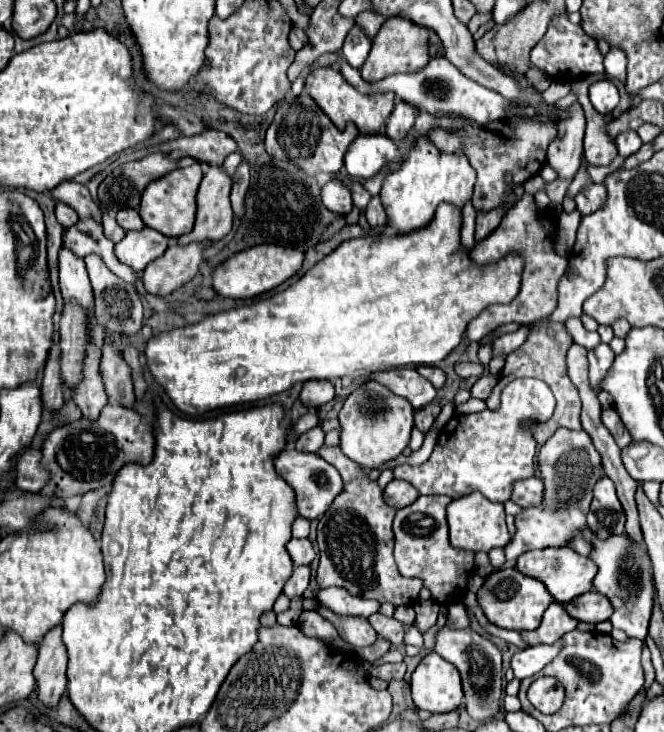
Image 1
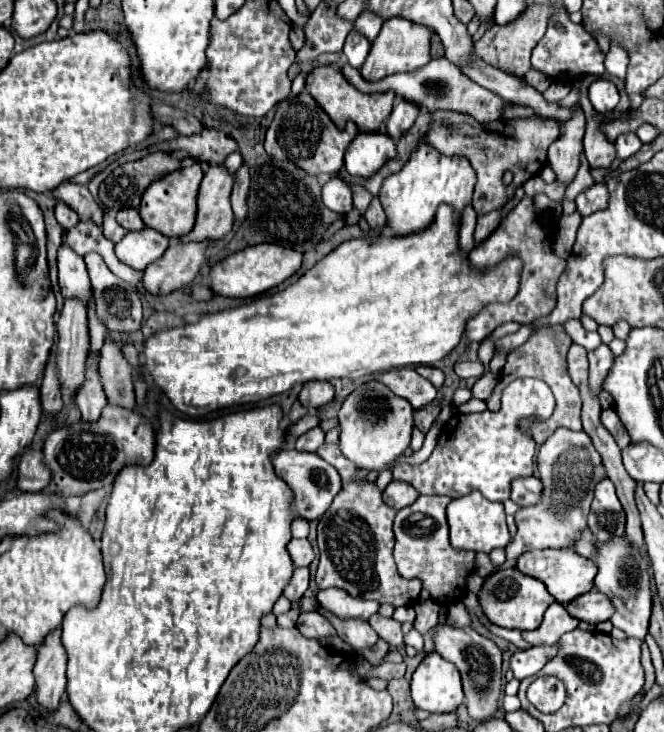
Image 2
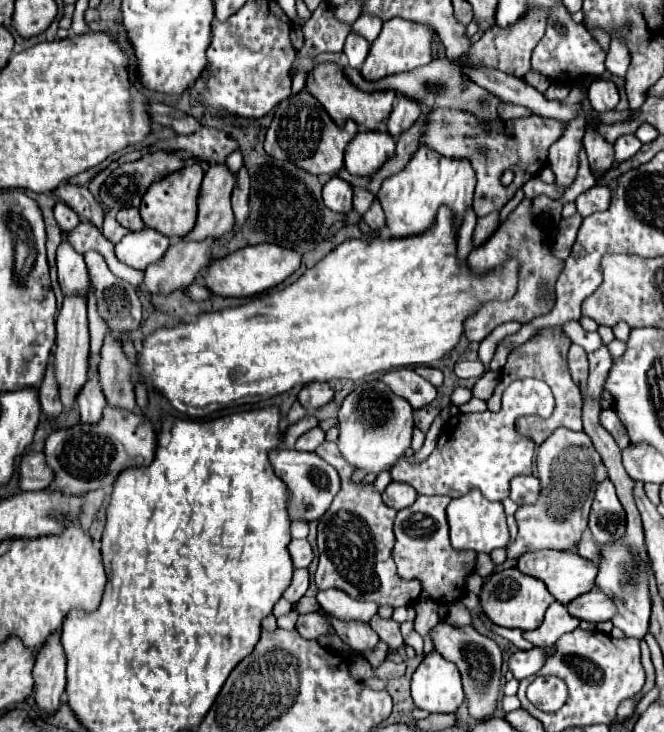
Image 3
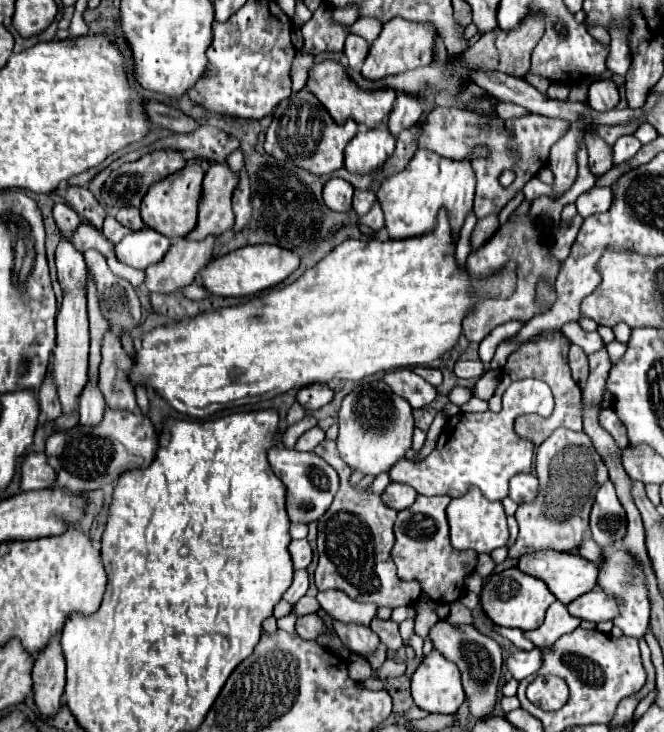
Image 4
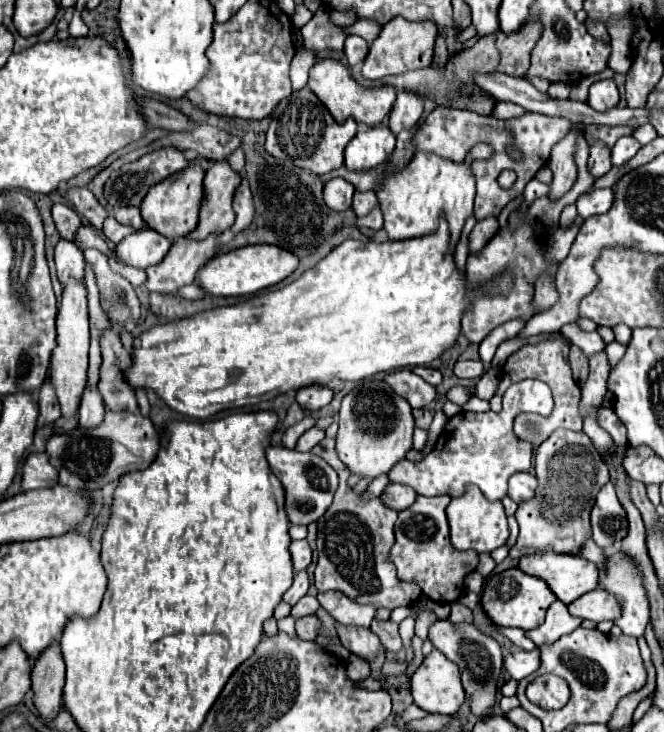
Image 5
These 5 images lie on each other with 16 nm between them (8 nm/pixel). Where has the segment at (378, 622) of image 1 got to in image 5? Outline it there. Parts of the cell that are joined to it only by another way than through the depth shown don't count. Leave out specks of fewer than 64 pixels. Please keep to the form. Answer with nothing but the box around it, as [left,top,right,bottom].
[372,620,402,654]

